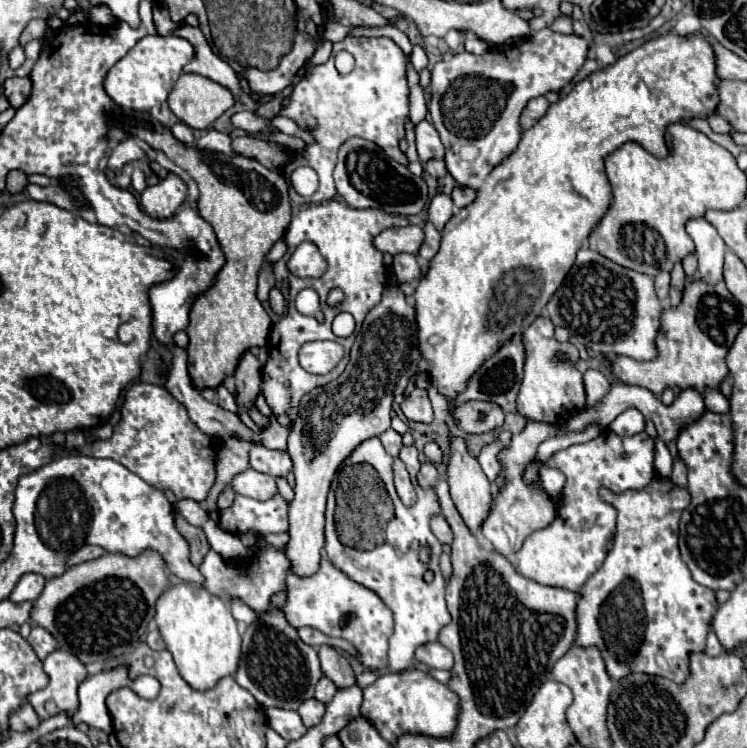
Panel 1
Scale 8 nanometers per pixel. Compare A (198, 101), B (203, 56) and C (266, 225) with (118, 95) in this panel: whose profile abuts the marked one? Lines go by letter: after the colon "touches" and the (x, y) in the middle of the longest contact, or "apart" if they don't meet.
A: touches (174, 87)
B: touches (190, 43)
C: touches (130, 108)

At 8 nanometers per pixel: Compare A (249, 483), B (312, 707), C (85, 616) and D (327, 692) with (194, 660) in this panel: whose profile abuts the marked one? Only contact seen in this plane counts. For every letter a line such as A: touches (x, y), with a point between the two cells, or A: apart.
A: apart
B: apart
C: touches (156, 600)
D: apart

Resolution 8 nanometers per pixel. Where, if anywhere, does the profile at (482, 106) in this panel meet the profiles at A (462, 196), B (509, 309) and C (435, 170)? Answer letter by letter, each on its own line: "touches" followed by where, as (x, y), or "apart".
A: touches (466, 185)
B: touches (500, 161)
C: touches (445, 165)

